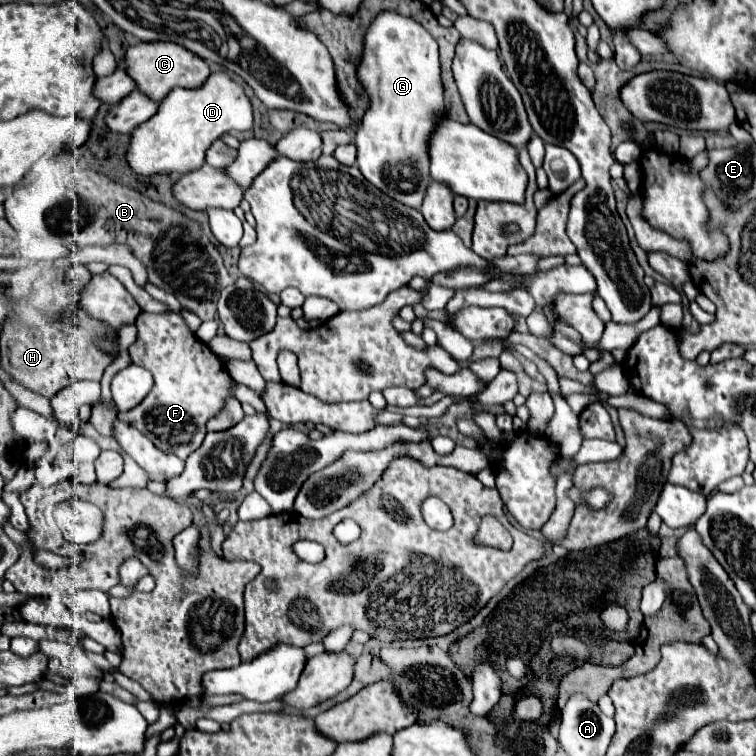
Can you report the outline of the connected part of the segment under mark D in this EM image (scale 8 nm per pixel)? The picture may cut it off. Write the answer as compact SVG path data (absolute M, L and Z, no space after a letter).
M217 71L197 89L175 87L159 103L159 111L133 131L127 161L137 175L189 173L205 163L205 151L217 137L229 131L247 131L251 127L253 107L245 89L235 83L229 73Z

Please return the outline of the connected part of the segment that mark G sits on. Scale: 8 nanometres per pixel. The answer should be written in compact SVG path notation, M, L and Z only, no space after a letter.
M381 13L375 17L373 25L365 37L365 51L359 65L359 81L365 91L369 91L371 105L361 119L361 127L355 135L357 145L357 167L363 177L381 189L391 199L419 209L425 189L429 187L429 155L427 155L427 139L431 129L435 129L437 109L443 105L443 89L439 81L439 49L437 41L413 19L401 17L397 13Z

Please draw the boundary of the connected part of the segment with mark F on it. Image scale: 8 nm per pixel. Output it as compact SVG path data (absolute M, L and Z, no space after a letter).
M143 311L135 325L139 335L129 347L131 363L151 371L155 385L135 409L119 413L119 421L139 429L159 449L199 449L207 435L207 421L213 419L225 405L225 399L233 395L233 377L209 345L197 339L179 313L155 315Z

